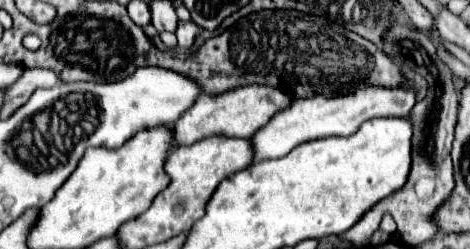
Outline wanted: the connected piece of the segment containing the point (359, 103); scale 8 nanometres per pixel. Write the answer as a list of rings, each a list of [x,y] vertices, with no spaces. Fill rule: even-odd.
[[[367,86],[367,88],[357,88],[353,94],[337,98],[315,96],[309,100],[295,100],[291,102],[291,106],[277,112],[277,116],[273,116],[269,124],[259,128],[253,134],[253,138],[249,138],[253,146],[253,162],[261,162],[267,158],[281,158],[289,154],[295,146],[309,140],[319,140],[329,136],[351,136],[365,120],[371,118],[405,118],[413,108],[413,104],[415,104],[415,92],[411,86],[403,88]]]

